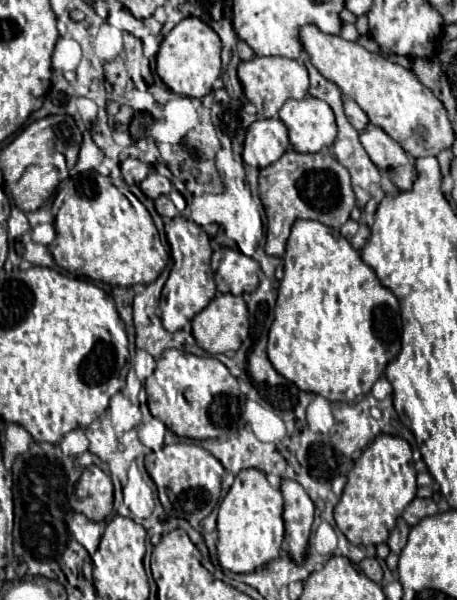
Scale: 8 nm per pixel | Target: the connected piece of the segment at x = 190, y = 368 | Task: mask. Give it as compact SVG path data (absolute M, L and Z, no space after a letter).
M170 348L162 352L156 362L156 370L150 380L145 381L144 388L148 392L150 413L182 438L222 438L236 428L242 416L242 394L238 380L216 358L200 358Z

